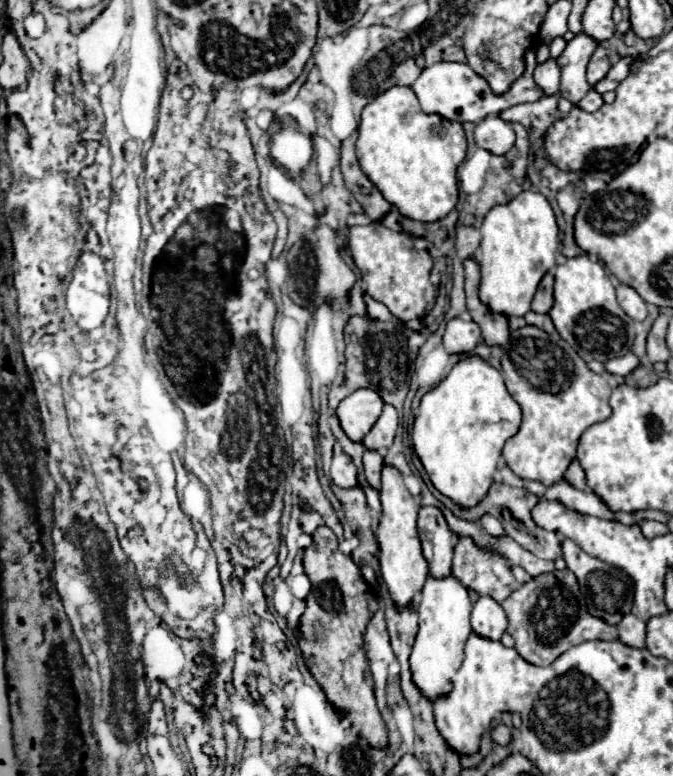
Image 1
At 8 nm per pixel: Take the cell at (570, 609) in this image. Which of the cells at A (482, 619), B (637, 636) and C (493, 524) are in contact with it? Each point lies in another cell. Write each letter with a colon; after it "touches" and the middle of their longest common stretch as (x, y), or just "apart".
A: touches (506, 616)
B: touches (616, 631)
C: apart

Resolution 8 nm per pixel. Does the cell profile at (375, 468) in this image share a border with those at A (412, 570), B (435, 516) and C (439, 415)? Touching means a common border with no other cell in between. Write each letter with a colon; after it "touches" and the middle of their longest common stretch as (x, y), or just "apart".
A: touches (381, 477)
B: apart
C: apart

